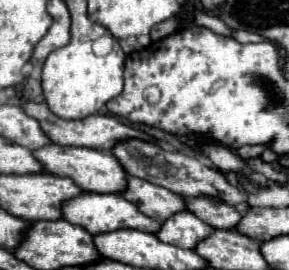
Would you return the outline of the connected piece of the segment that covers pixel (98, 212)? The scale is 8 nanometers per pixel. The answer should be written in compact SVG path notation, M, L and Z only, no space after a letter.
M94 192L80 194L80 196L64 202L64 218L70 224L78 224L82 228L88 228L88 232L92 232L92 234L112 232L112 230L120 230L120 228L134 228L134 230L144 230L144 232L156 234L162 226L154 218L144 216L138 210L138 206L134 202L128 202L122 194L94 194Z

